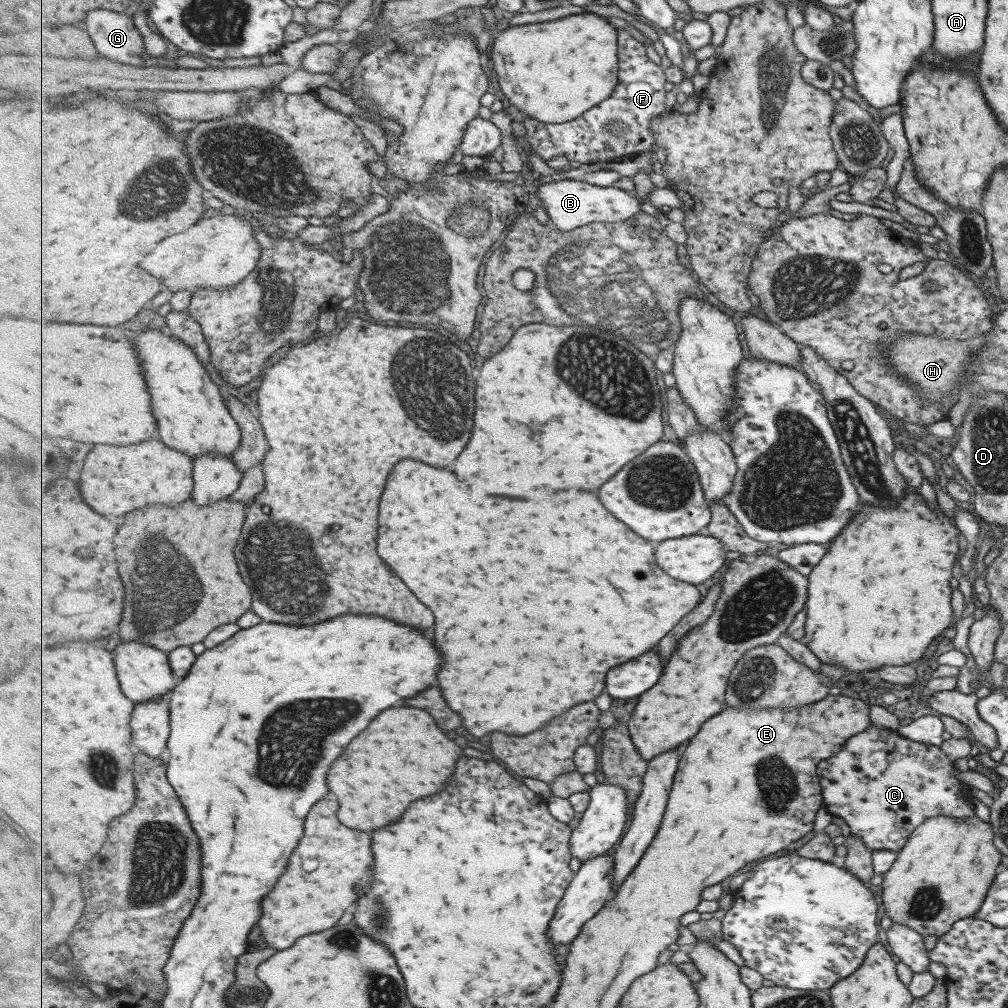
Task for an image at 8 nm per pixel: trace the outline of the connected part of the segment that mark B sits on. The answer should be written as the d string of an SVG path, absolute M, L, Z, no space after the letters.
M564 179L537 185L533 189L537 191L544 208L551 215L551 220L564 231L572 231L596 222L618 223L634 217L641 211L642 203L639 198L615 186L593 186L583 180Z

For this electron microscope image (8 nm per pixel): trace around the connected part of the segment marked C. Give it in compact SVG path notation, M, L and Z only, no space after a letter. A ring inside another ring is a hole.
M870 722L869 725L867 725L867 729L863 730L861 733L855 734L850 740L847 740L846 744L843 745L843 748L839 749L839 752L837 752L835 756L823 759L818 765L818 774L819 778L821 778L821 784L823 787L823 801L826 802L824 809L831 816L841 818L841 820L843 820L843 822L849 827L850 836L859 838L859 840L863 842L865 848L868 848L870 851L891 850L895 853L898 853L899 850L903 848L903 845L907 842L907 837L913 832L913 829L919 826L921 822L926 821L927 818L935 816L971 818L975 816L975 813L973 813L973 807L967 803L969 802L969 799L967 799L967 795L965 795L965 792L968 792L966 784L951 775L953 770L953 761L949 760L938 746L905 739L893 730L885 729L885 727L877 726Z

